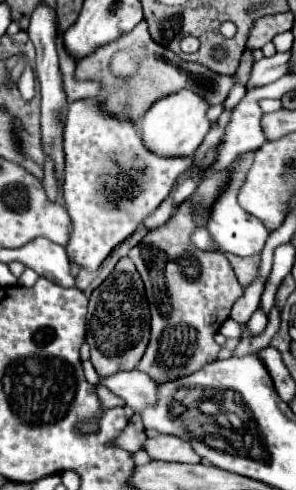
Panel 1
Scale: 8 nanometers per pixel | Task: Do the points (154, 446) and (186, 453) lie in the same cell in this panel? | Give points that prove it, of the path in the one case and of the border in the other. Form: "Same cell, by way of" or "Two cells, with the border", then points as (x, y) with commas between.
Same cell, by way of (170, 457)

